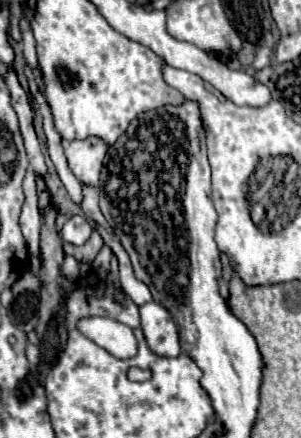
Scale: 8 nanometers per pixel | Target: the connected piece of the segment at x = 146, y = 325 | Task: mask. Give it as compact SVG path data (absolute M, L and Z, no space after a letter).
M156 301L142 305L140 317L142 317L144 337L148 341L148 347L154 353L164 355L164 357L180 355L182 347L178 345L178 329L176 329L170 313L166 313L166 309L162 309L162 305L158 305Z

